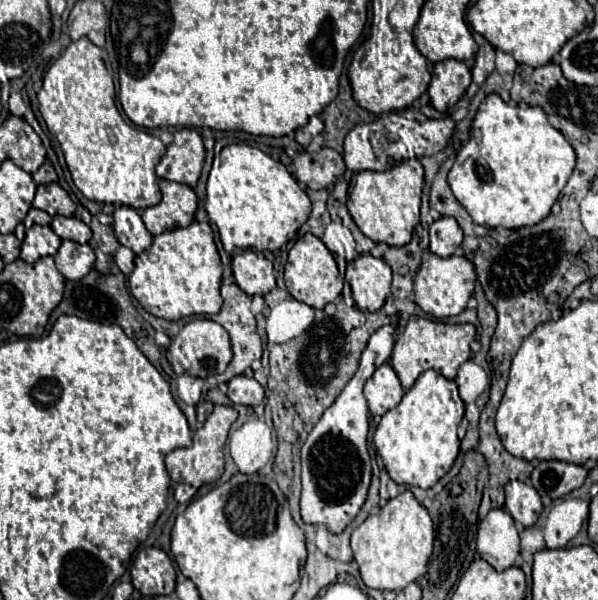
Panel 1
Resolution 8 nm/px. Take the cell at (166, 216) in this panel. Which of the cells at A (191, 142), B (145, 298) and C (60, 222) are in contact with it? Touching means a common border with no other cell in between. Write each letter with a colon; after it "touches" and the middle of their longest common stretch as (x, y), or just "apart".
A: touches (176, 182)
B: touches (174, 228)
C: apart

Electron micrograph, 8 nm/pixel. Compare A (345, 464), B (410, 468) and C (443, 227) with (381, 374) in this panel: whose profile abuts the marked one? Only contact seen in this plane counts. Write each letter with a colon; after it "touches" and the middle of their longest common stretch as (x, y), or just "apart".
A: touches (364, 385)
B: touches (394, 407)
C: apart

